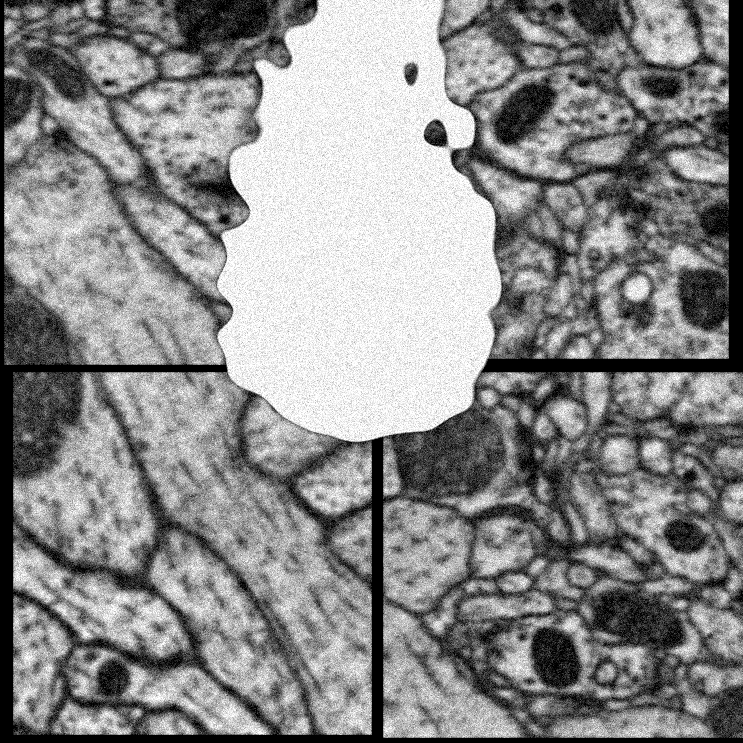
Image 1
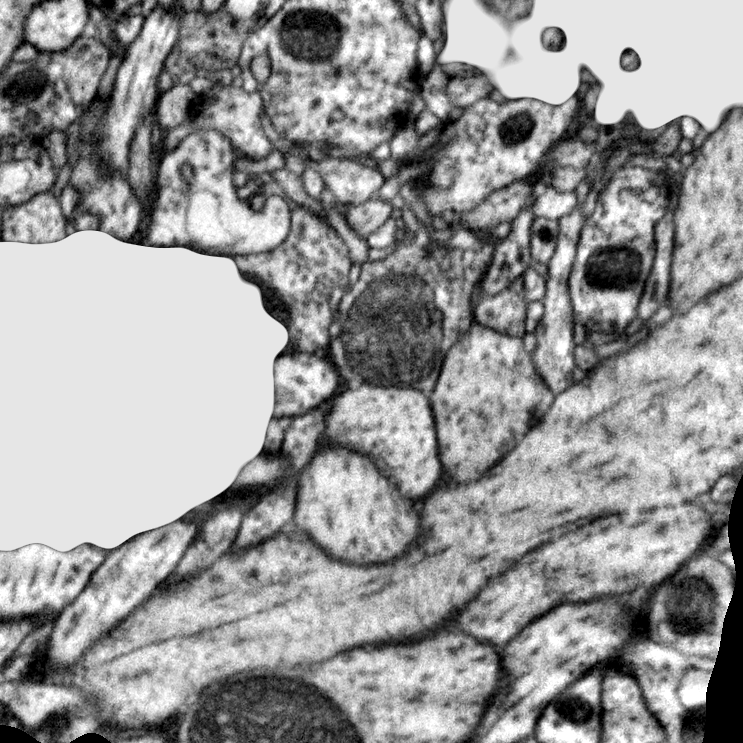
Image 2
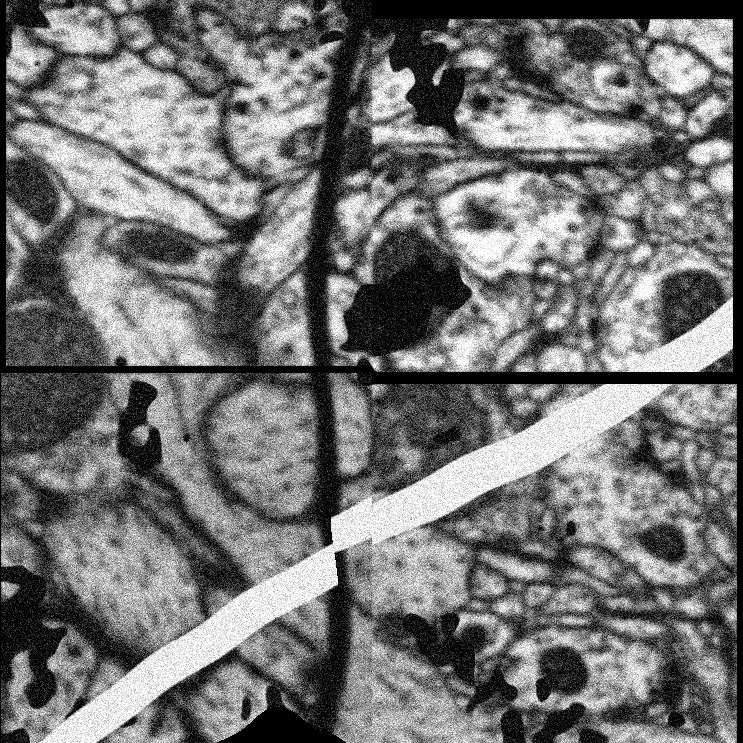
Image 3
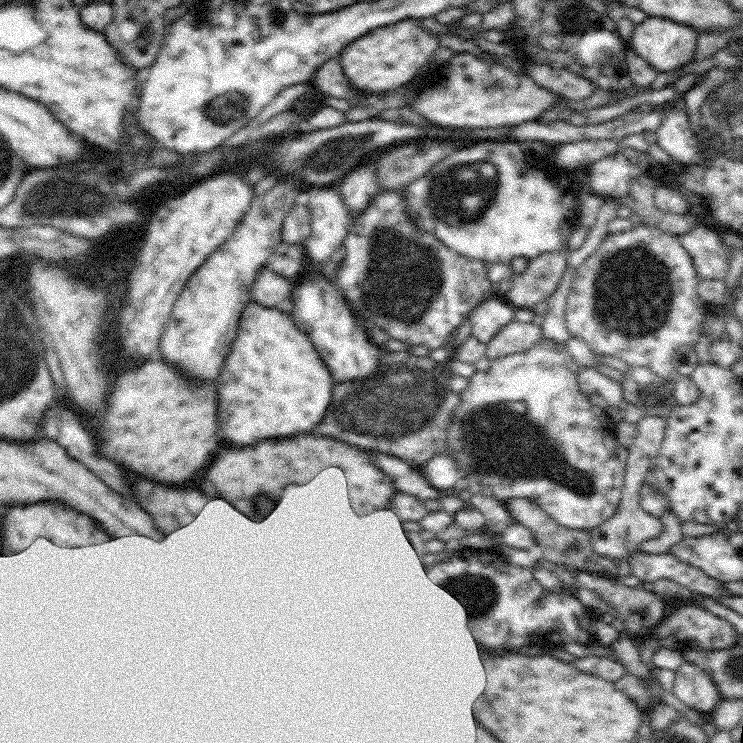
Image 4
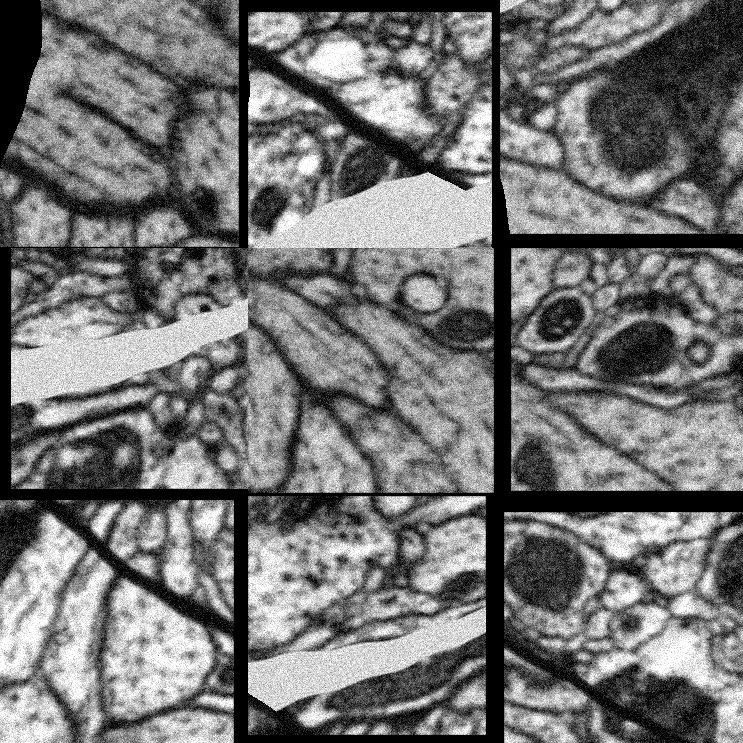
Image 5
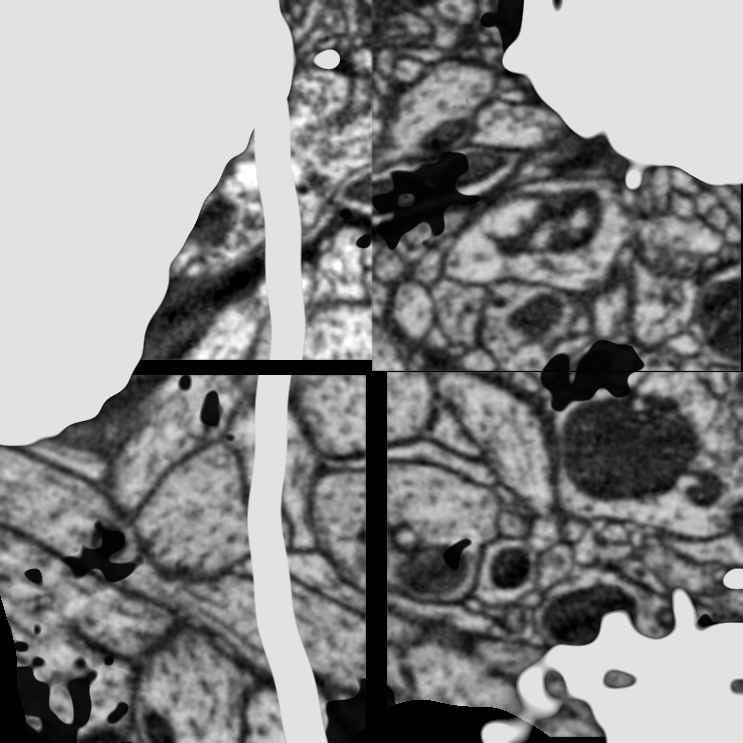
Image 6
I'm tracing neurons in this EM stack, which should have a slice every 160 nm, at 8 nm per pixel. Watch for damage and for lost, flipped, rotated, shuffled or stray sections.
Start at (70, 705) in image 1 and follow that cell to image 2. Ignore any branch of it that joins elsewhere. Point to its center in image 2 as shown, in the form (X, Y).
(629, 726)

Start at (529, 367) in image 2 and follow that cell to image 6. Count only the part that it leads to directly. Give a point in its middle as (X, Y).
(350, 509)

